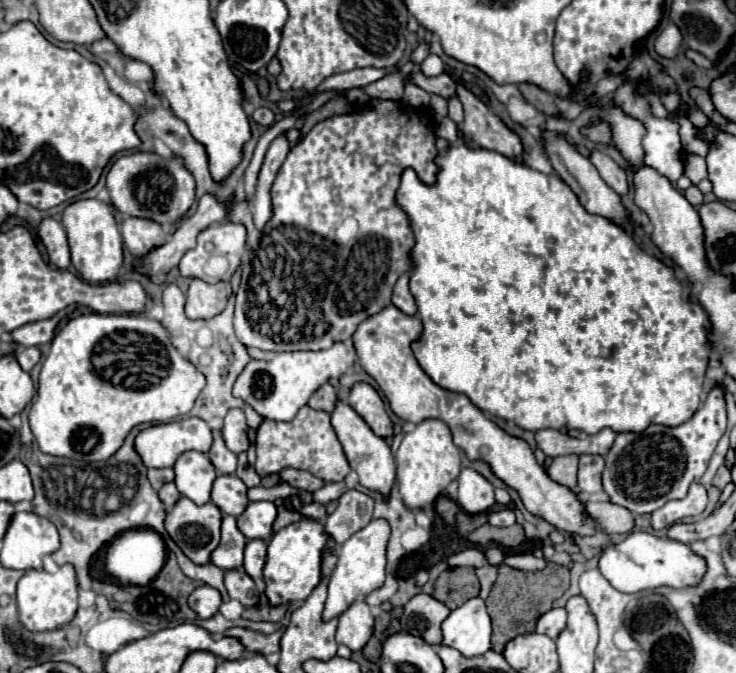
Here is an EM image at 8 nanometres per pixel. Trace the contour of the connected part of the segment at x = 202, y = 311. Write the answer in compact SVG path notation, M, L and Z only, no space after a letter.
M194 278L186 292L186 316L192 320L212 318L224 310L230 294L230 282L208 284L204 280Z

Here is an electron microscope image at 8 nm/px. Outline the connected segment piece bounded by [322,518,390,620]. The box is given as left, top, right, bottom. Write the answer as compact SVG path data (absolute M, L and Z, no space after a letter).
M384 518L372 520L366 528L356 532L350 540L342 544L338 550L338 564L328 582L328 598L324 606L324 620L340 616L360 594L368 594L380 584L384 584L384 568L386 568L386 546L390 538L390 524Z

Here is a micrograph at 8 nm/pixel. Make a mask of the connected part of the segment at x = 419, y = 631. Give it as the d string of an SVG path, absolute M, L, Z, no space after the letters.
M416 594L404 604L400 624L402 630L424 638L428 644L436 646L440 642L440 624L448 616L448 608L430 594Z

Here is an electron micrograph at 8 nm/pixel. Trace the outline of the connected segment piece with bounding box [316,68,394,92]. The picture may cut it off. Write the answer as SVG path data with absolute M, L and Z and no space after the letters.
M354 68L354 70L348 70L348 72L342 72L342 74L336 74L336 76L330 76L328 80L324 80L316 90L322 92L322 90L340 90L340 88L362 88L382 76L386 76L388 72L392 72L394 68L388 68L388 70L378 70L378 68Z

